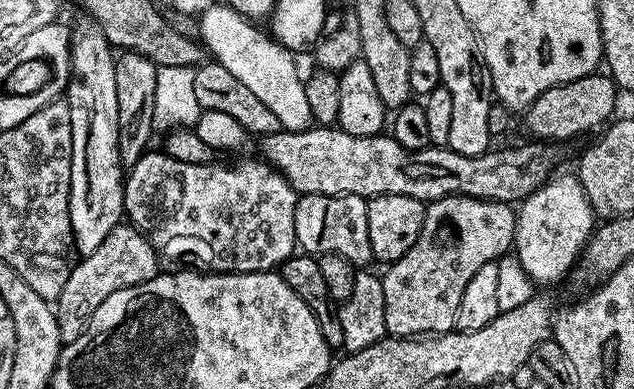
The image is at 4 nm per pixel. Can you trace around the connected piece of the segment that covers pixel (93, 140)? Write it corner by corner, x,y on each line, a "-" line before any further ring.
82,17
71,27
71,46
69,49
69,85
67,102
71,113
71,133
73,134
73,152
71,153
71,189
69,190
69,216
73,226
73,246
78,256
95,253
107,233
122,222
125,215
125,177
119,157
119,101
115,94
115,58
114,48
110,47
103,29
94,19

